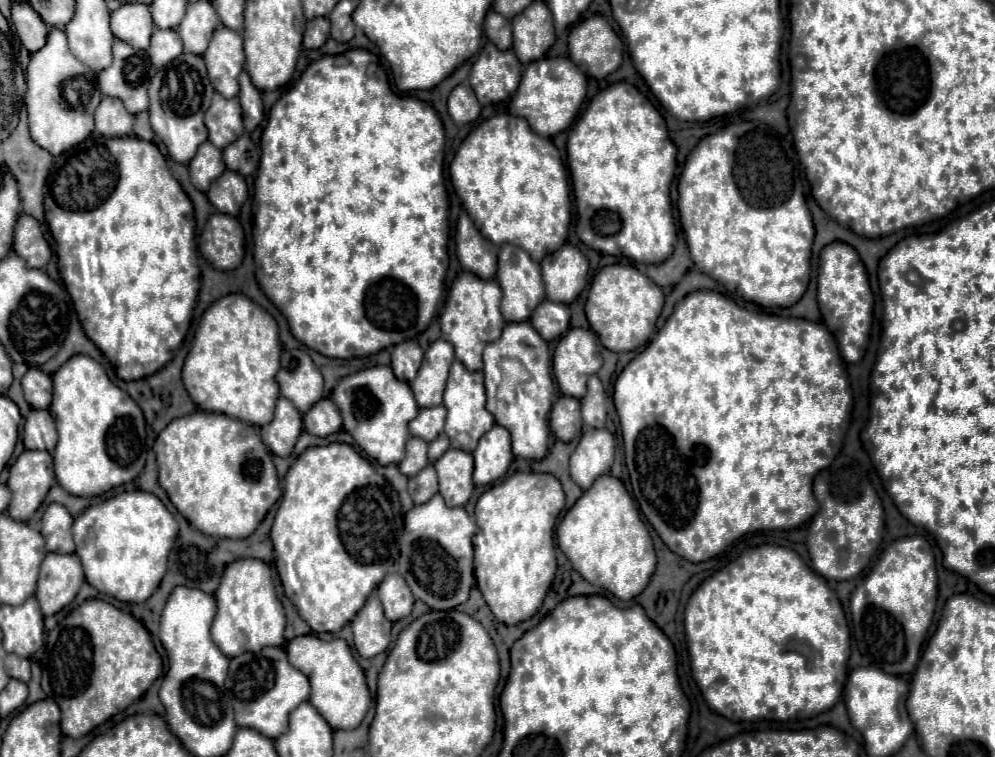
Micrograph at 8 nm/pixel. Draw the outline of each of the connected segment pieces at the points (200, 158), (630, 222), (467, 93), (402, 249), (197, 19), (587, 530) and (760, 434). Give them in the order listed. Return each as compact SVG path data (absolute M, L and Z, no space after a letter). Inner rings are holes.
M203 142L197 148L195 158L189 162L189 176L197 190L207 192L209 184L219 178L225 170L225 164L221 160L221 150L215 148L211 142Z
M617 82L593 96L567 138L567 164L577 204L575 232L581 242L597 252L627 256L641 264L667 260L675 244L669 186L675 177L676 156L677 148L667 134L663 116L633 84Z
M459 84L451 90L449 100L447 100L447 108L449 108L451 118L457 124L467 124L467 122L477 120L479 112L481 112L481 106L475 98L475 92L469 84Z
M353 48L345 54L323 56L307 66L301 78L273 104L267 126L261 134L261 162L255 176L253 214L255 242L255 278L263 294L283 312L293 336L305 346L317 350L329 358L357 358L371 356L403 340L419 336L437 312L439 298L445 288L445 272L449 266L447 256L447 192L443 184L443 124L431 104L393 94L387 74L379 64L379 58L365 48Z
M211 2L189 4L185 18L181 20L181 24L177 28L177 32L183 40L185 52L201 56L211 40L211 32L217 26L219 26L219 16Z
M611 474L599 476L565 514L557 526L557 544L587 582L609 590L619 600L631 600L641 594L657 562L651 536L631 496L621 480Z
M695 290L675 304L675 310L667 318L665 326L655 334L647 348L637 354L617 376L613 386L613 400L621 420L625 464L631 476L633 496L641 512L651 522L661 540L669 546L669 550L689 562L703 562L713 558L715 554L723 552L727 544L747 532L791 530L809 522L819 508L813 496L813 478L817 472L827 468L839 454L851 410L851 394L843 370L843 360L839 356L835 338L831 342L831 332L827 332L825 324L809 322L803 318L781 318L765 312L757 314L737 306L733 300L711 290Z

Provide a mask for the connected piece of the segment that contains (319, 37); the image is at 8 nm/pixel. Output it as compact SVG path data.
M319 16L307 20L307 30L303 36L303 46L305 48L321 48L329 36L329 20Z

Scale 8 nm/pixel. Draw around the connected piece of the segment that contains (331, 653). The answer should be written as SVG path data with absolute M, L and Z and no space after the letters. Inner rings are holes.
M297 636L287 642L287 658L291 660L291 666L299 668L309 680L311 680L311 698L309 702L315 706L315 710L327 720L327 724L333 730L353 730L361 724L365 718L371 696L365 684L363 668L357 664L357 660L351 654L351 648L345 640L321 640L317 636Z

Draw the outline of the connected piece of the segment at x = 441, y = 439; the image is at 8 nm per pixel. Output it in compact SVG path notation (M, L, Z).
M439 434L439 436L429 444L429 462L435 462L447 448L449 448L447 436L445 436L445 434Z

